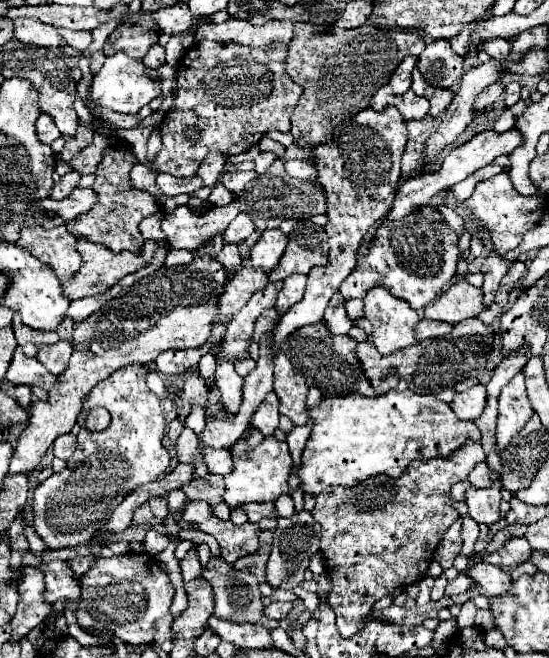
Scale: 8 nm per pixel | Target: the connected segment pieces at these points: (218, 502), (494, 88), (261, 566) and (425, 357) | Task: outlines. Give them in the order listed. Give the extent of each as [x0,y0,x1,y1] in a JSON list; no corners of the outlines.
[[181,473,231,521],[475,81,505,111],[235,531,273,595],[357,317,493,395]]

